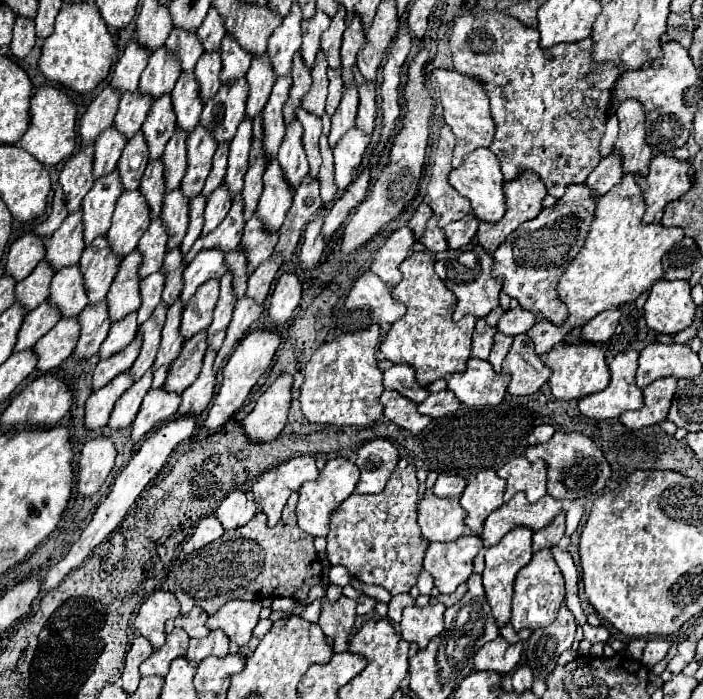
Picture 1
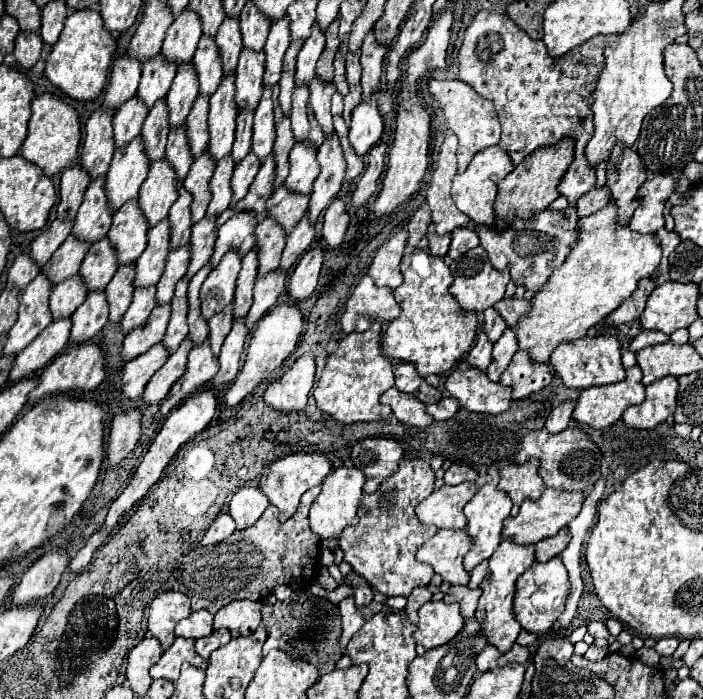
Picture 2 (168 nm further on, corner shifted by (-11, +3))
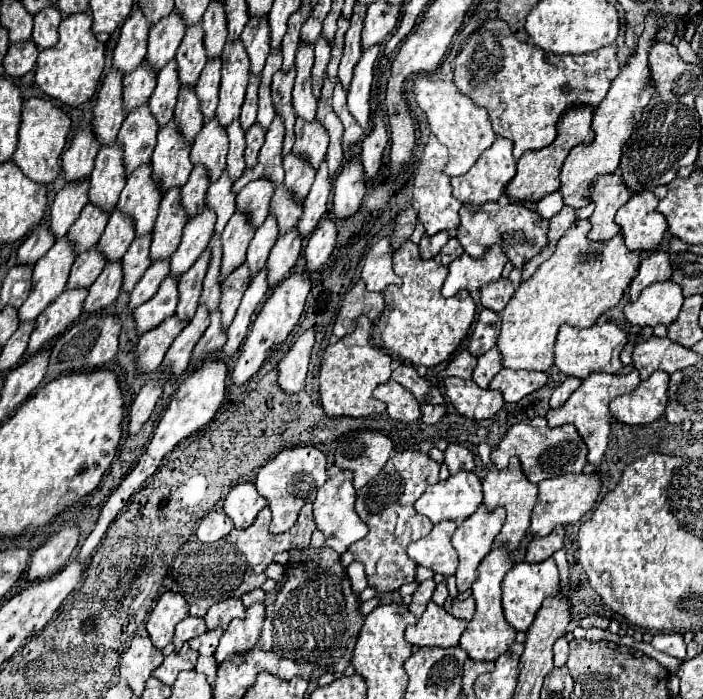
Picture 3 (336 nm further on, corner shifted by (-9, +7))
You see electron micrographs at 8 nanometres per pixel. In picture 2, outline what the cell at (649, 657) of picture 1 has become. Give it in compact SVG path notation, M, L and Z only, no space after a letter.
M664 637L664 639L660 639L660 641L656 643L654 649L658 651L660 657L670 657L670 655L676 651L678 643L680 643L680 639L676 639L676 637Z

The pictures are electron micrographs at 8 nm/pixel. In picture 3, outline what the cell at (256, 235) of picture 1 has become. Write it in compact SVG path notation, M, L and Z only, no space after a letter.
M290 153L290 157L284 157L284 171L286 171L286 179L284 179L286 191L296 201L302 201L306 197L306 193L310 191L310 185L314 183L316 171L310 167L308 161L304 161L292 153Z

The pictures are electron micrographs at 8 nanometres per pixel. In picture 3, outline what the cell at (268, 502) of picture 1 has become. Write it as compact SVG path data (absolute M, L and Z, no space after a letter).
M308 445L308 447L292 447L280 451L272 461L268 461L256 475L256 489L258 493L268 501L268 507L272 511L270 531L272 533L284 533L288 531L298 517L298 511L304 503L314 501L318 487L326 481L326 455Z

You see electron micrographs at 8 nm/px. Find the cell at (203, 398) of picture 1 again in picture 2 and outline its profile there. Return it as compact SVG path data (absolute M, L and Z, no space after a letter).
M242 317L240 321L232 323L232 331L228 333L228 337L224 339L222 351L218 355L220 361L220 371L216 373L216 377L212 379L212 383L208 383L208 387L222 387L234 381L238 369L240 369L240 359L242 359L242 349L244 349L244 341L248 335L248 325L246 319Z

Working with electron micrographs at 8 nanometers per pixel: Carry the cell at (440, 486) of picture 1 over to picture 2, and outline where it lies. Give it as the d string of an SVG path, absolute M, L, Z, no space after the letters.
M452 463L450 469L444 473L444 483L446 485L458 485L462 481L476 481L476 477L478 477L478 473L470 465Z

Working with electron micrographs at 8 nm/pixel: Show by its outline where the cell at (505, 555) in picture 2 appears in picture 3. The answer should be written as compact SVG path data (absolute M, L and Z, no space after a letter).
M506 543L502 545L494 545L490 549L490 553L482 559L482 563L478 565L478 581L472 583L472 597L476 599L476 611L472 621L468 623L466 631L460 637L460 645L468 651L468 657L476 659L476 661L496 661L498 655L506 653L510 649L510 645L516 639L516 629L504 619L504 611L502 611L502 579L504 575L512 569L516 551L510 551Z

